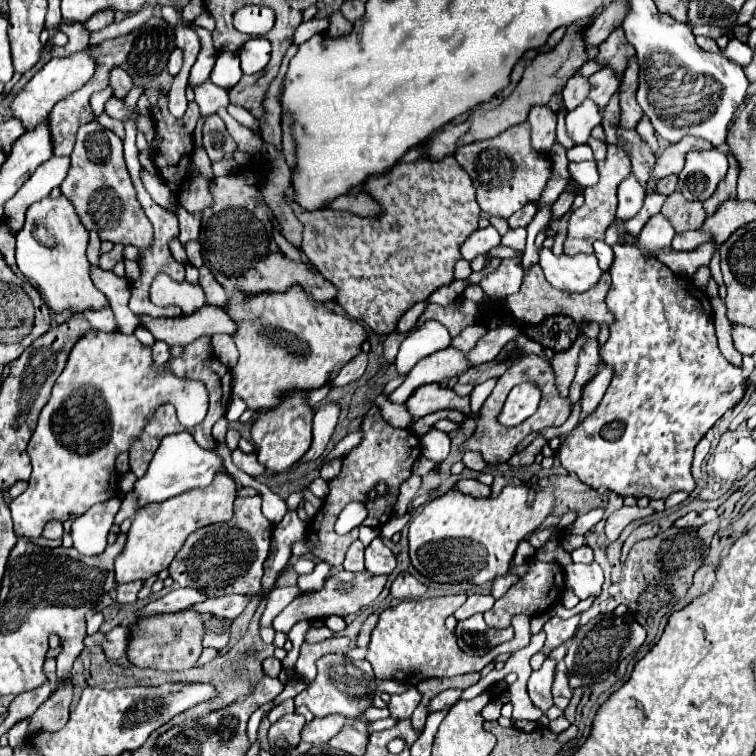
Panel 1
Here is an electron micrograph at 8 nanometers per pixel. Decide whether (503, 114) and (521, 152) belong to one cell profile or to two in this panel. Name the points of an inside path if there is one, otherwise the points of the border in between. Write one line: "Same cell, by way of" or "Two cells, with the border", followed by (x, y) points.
Two cells, with the border (455, 154), (458, 147), (476, 141), (495, 138), (496, 135), (501, 134), (508, 127), (526, 121)

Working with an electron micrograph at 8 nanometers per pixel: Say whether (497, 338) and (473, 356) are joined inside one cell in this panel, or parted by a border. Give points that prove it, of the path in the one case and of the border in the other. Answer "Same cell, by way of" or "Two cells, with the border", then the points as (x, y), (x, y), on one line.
Same cell, by way of (486, 348)

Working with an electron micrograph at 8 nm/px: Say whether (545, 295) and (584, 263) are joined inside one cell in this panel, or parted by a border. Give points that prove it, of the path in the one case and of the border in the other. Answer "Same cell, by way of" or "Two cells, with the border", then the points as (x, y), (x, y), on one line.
Two cells, with the border (538, 265), (543, 269), (547, 282), (553, 288), (570, 293), (588, 292), (597, 284), (604, 273)

